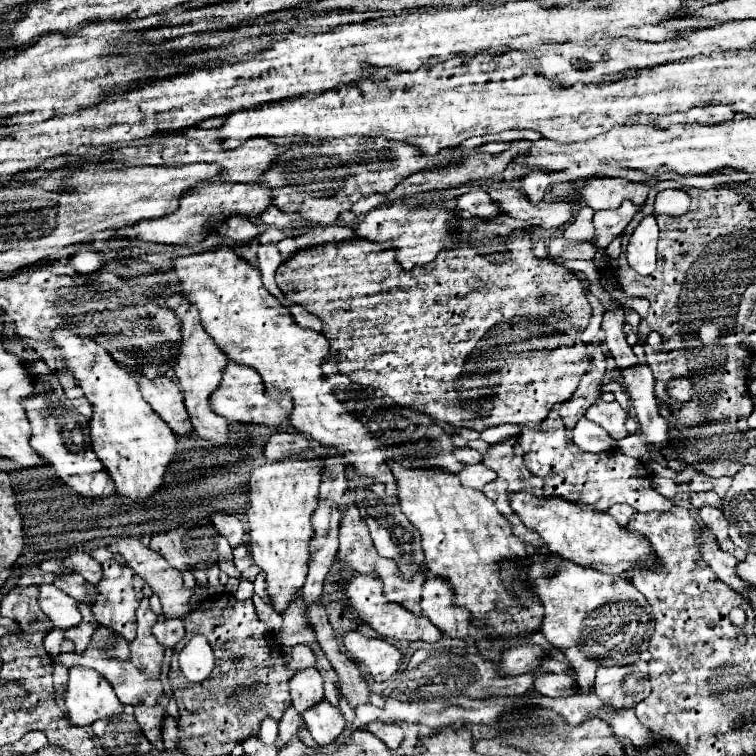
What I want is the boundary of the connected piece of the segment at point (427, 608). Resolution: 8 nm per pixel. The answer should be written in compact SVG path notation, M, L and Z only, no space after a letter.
M429 577L421 591L421 609L445 635L453 639L467 639L469 613L465 609L453 607L453 591L449 583L441 577Z

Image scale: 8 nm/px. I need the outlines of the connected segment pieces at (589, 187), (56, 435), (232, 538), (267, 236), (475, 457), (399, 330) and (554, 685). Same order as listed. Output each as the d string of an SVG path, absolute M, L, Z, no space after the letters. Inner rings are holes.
M593 178L585 181L585 187L579 191L583 203L594 211L616 209L623 201L635 201L642 207L649 194L649 185L633 183L622 178Z
M37 394L31 399L22 399L25 406L33 437L31 437L31 447L45 457L53 469L55 475L71 487L77 495L89 497L89 499L103 499L115 493L113 481L101 461L95 457L91 449L91 439L89 439L89 429L87 429L87 419L79 415L75 409L48 409L49 402L45 396Z
M217 513L211 521L213 521L215 529L219 531L219 535L223 535L229 541L231 547L243 545L243 541L245 541L245 529L243 529L243 523L239 521L237 515Z
M269 227L261 237L259 237L259 243L279 243L281 239L285 239L287 235L283 233L283 231L279 231L279 229L275 229L275 227Z
M457 449L455 455L457 455L459 461L463 461L463 463L467 463L467 465L483 463L483 455L481 455L479 451L475 451L475 449Z
M497 231L497 249L499 251L493 255L471 255L465 265L463 258L435 259L433 263L406 271L395 265L395 253L391 249L366 253L361 240L354 237L349 241L319 246L318 258L303 255L303 251L295 253L279 267L275 279L279 289L293 303L307 307L313 315L321 317L321 333L329 339L331 357L337 361L339 371L357 385L377 390L378 397L390 397L400 407L427 414L423 407L427 405L431 381L435 385L445 381L449 389L467 389L471 397L523 397L523 425L537 427L557 403L571 399L583 373L589 371L585 357L581 359L581 353L575 357L575 347L571 347L581 342L582 332L573 336L567 331L585 329L591 319L591 307L583 293L583 285L567 267L533 255L529 233L501 231L499 235ZM495 353L505 361L503 367L517 359L539 359L539 365L529 371L527 381L495 379L497 371L483 373L479 365Z
M555 673L537 675L535 677L535 689L547 697L569 696L577 693L575 679L571 675L555 675Z

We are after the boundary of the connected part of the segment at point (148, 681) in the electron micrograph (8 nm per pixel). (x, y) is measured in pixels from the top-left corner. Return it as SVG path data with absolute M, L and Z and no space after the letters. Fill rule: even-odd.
M141 599L141 605L137 609L137 637L131 641L131 659L129 661L117 661L117 659L103 659L101 653L105 651L103 645L107 645L113 637L113 631L107 627L99 627L95 629L89 649L83 655L77 653L60 653L56 657L61 665L65 665L67 669L81 665L81 667L91 667L95 671L99 671L101 675L107 677L107 681L113 685L119 701L123 705L155 705L159 701L159 697L163 695L163 685L159 681L159 673L161 673L161 661L163 661L163 645L159 645L159 641L153 637L151 633L151 625L157 621L157 615L151 611L149 607L149 599Z

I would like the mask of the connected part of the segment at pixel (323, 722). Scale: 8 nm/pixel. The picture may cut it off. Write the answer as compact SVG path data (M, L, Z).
M321 701L303 713L305 725L317 745L333 743L345 729L345 719L329 701Z

